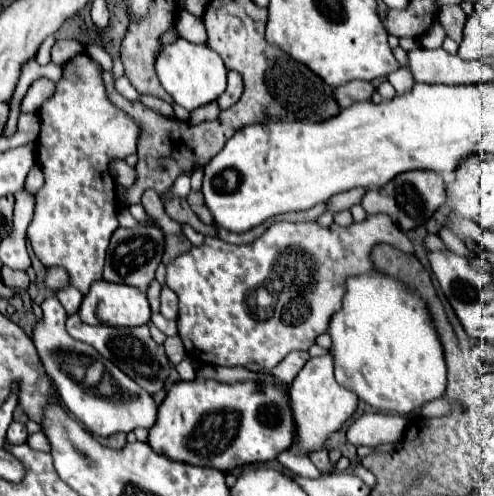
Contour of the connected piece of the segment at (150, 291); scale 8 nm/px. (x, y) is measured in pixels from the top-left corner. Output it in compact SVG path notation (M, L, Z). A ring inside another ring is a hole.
M157 280L151 282L151 286L147 288L147 298L149 298L149 304L151 304L151 310L153 312L159 312L159 298L161 298L161 284Z

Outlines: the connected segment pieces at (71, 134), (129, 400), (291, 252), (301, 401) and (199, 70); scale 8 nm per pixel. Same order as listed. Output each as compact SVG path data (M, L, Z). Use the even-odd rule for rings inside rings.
M85 54L75 56L63 66L63 78L57 82L53 96L41 106L41 134L39 134L39 158L45 172L45 184L37 192L35 216L27 228L27 238L41 260L43 266L63 266L69 276L71 284L79 288L83 294L89 292L95 280L101 280L105 250L113 230L119 226L117 220L117 196L115 196L115 180L109 174L109 160L111 158L125 158L135 154L137 138L141 134L137 122L131 122L123 110L115 108L107 98L101 66Z
M57 296L47 298L41 304L41 310L43 316L35 322L31 340L37 348L45 372L59 390L59 396L67 406L67 410L99 436L111 436L115 432L127 434L137 426L151 428L157 418L157 404L153 402L153 398L137 382L133 382L127 374L123 374L113 362L103 358L93 346L87 346L85 342L75 342L75 338L67 334L65 330L67 314ZM93 364L99 364L101 374L95 380L95 384L87 384L89 382L87 370Z
M349 210L335 214L335 224L321 228L315 222L291 224L275 222L269 230L251 244L233 246L219 238L205 238L205 244L191 248L167 266L167 286L179 296L177 328L191 358L217 366L235 366L255 362L261 368L277 366L293 350L309 350L319 334L327 330L329 318L339 310L345 294L345 278L351 274L365 274L373 268L369 250L375 244L387 242L399 250L413 254L409 238L387 218L387 214L369 214L363 222L353 222ZM343 224L343 226L337 226ZM285 320L299 320L299 324L285 324Z
M325 354L321 358L311 358L295 376L289 388L289 406L295 420L293 446L297 448L299 456L309 456L311 452L325 448L329 436L335 434L355 412L357 396L337 384L333 376L333 358L331 354Z
M177 38L173 44L161 50L155 62L155 70L165 92L189 112L215 102L227 88L227 68L221 56L207 46L191 44L185 38Z

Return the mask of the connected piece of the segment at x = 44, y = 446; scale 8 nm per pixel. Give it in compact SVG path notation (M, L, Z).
M35 432L35 434L29 434L29 438L27 438L27 444L29 444L33 450L49 452L49 442L47 442L47 436L45 436L43 432Z

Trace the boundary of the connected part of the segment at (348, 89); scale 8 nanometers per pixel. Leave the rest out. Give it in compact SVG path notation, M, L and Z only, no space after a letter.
M353 80L353 82L347 82L339 88L335 88L335 98L337 98L339 106L343 106L343 108L353 106L355 102L371 100L373 94L375 94L375 86L365 80Z

